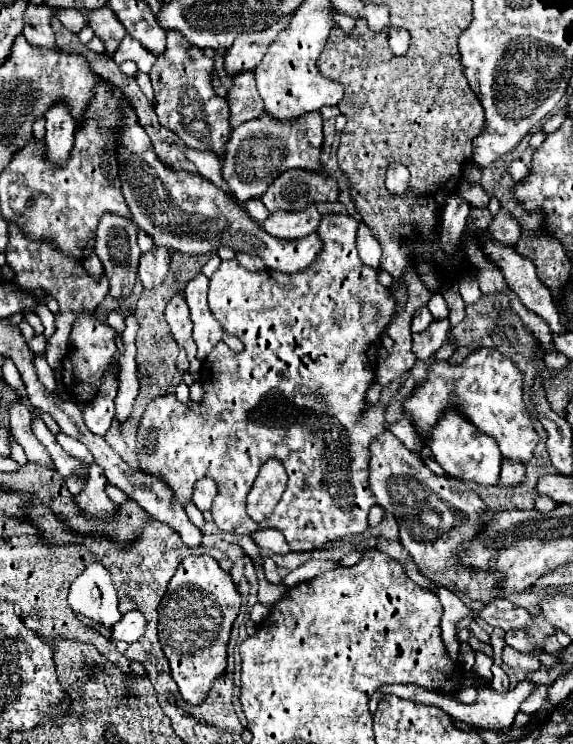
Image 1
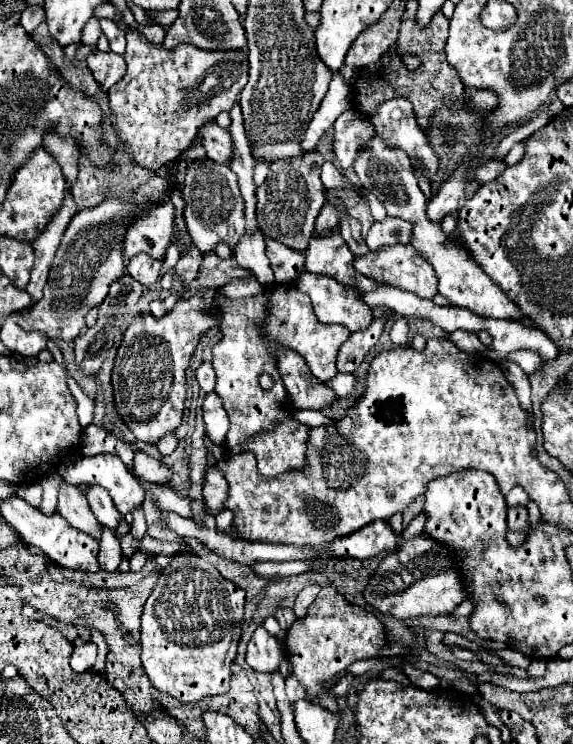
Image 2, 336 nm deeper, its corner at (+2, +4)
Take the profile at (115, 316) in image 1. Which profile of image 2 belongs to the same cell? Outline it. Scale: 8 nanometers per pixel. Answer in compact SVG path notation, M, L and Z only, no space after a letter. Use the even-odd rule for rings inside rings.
M169 433L167 437L163 437L161 443L157 445L157 449L159 449L161 455L171 455L175 451L175 447L177 447L177 437L173 433Z

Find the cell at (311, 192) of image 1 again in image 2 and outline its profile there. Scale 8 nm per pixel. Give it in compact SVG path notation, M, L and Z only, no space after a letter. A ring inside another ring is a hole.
M307 151L301 157L271 165L269 177L261 187L257 187L257 221L263 237L271 237L293 251L305 253L309 239L313 237L317 213L325 203L323 185L319 179L321 165L323 157L319 151Z

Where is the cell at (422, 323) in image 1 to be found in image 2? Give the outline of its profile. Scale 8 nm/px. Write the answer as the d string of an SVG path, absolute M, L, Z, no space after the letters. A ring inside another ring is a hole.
M335 231L327 237L313 237L305 251L305 271L327 275L345 287L357 287L359 291L375 291L379 285L357 273L353 267L354 255L345 245L345 239Z

